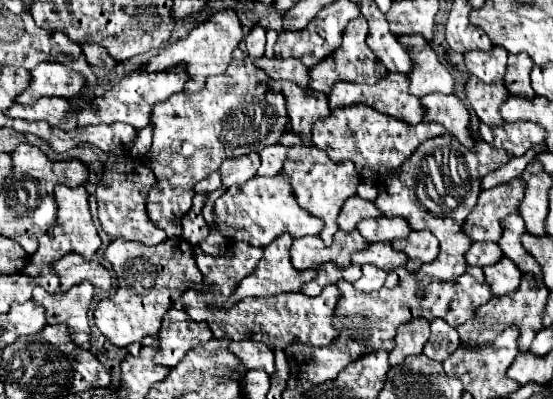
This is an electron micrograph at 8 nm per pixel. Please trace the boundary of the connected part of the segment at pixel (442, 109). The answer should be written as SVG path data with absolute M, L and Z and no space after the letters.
M430 94L430 96L424 96L420 100L420 104L424 108L424 120L442 124L446 128L446 132L452 134L454 138L458 138L460 144L464 144L466 148L476 146L476 142L468 136L470 114L460 98L456 98L454 94L450 94L450 96Z

